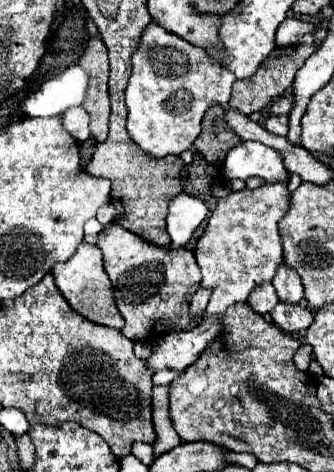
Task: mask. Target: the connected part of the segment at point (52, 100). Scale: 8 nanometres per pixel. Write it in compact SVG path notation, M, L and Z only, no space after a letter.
M73 64L59 76L41 84L39 90L27 94L19 108L27 116L57 116L71 106L81 106L87 90L87 72Z

